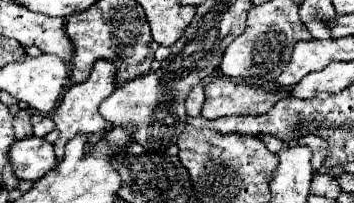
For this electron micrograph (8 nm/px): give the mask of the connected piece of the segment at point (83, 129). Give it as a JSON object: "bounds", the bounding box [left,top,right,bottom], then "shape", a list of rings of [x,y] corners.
{"bounds":[53,59,117,161],"shape":[[[99,59],[89,75],[89,79],[85,83],[79,83],[79,85],[71,85],[63,99],[61,99],[61,105],[55,109],[53,113],[53,121],[57,125],[57,129],[61,131],[59,139],[55,141],[55,155],[57,155],[57,161],[61,161],[63,157],[63,151],[65,151],[65,145],[67,141],[71,141],[75,135],[105,135],[107,131],[107,123],[105,119],[99,115],[99,105],[103,99],[107,99],[113,91],[117,89],[117,77],[115,77],[115,67],[105,61],[105,59]]]}

